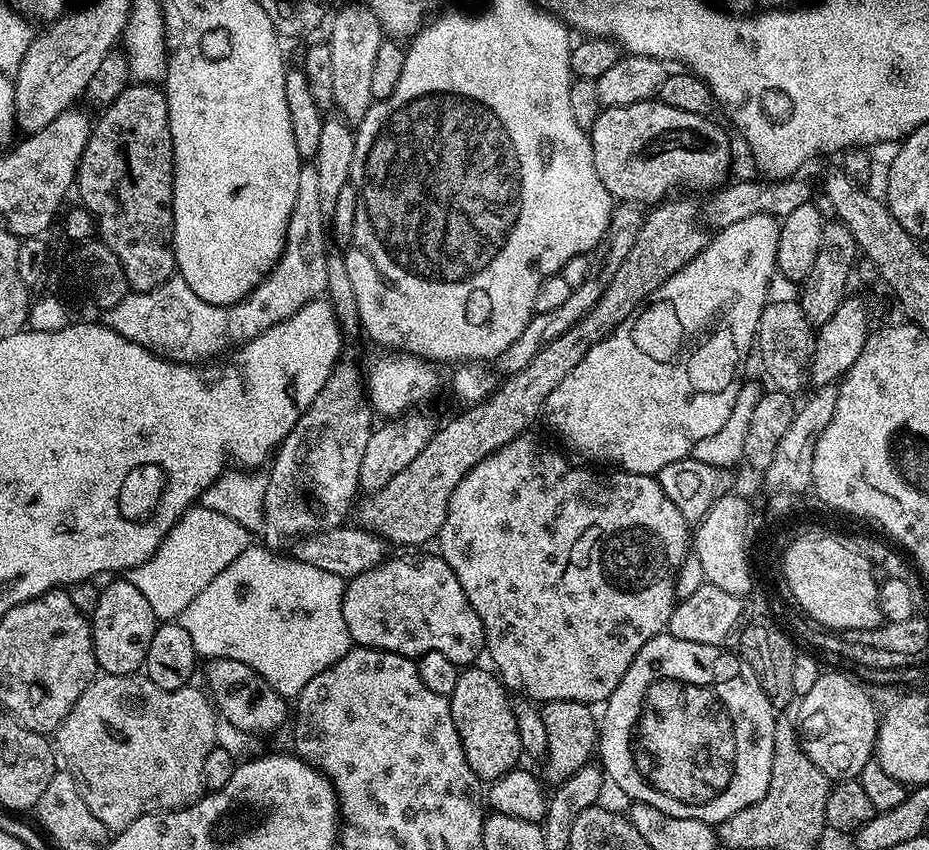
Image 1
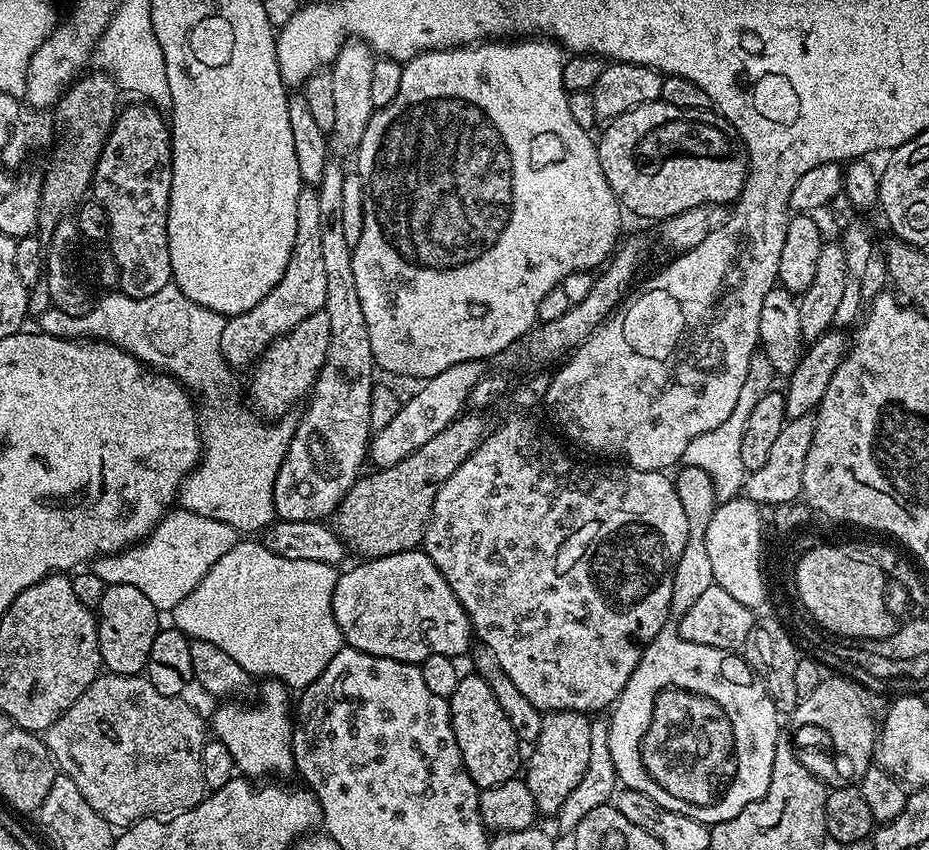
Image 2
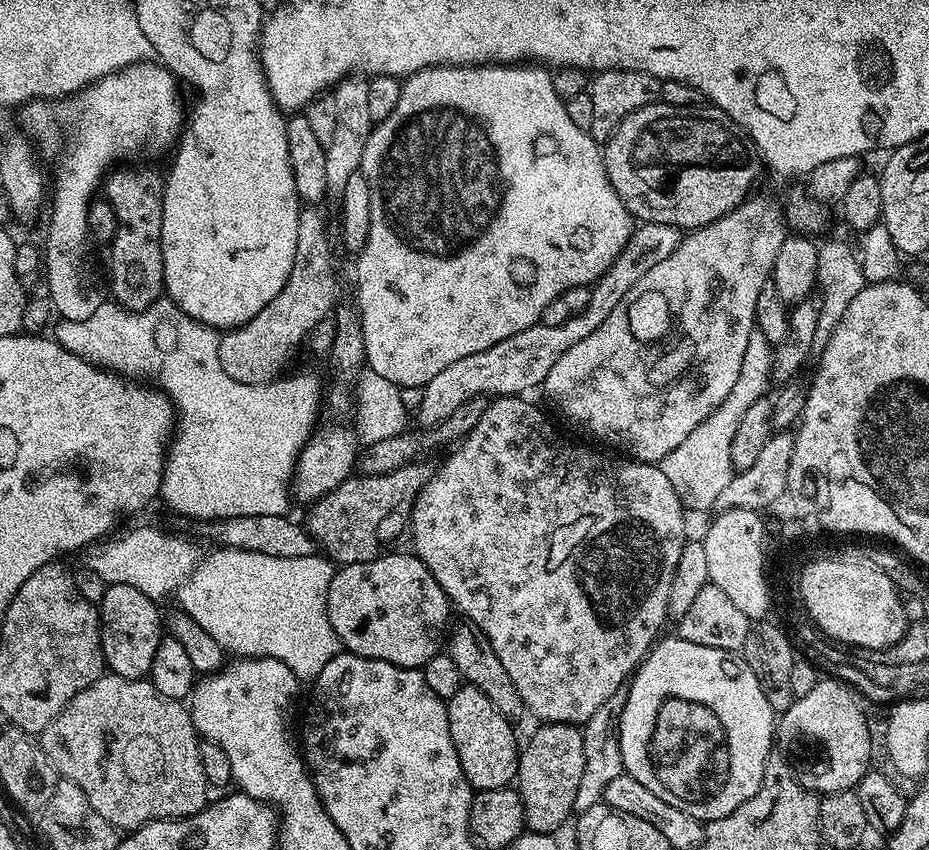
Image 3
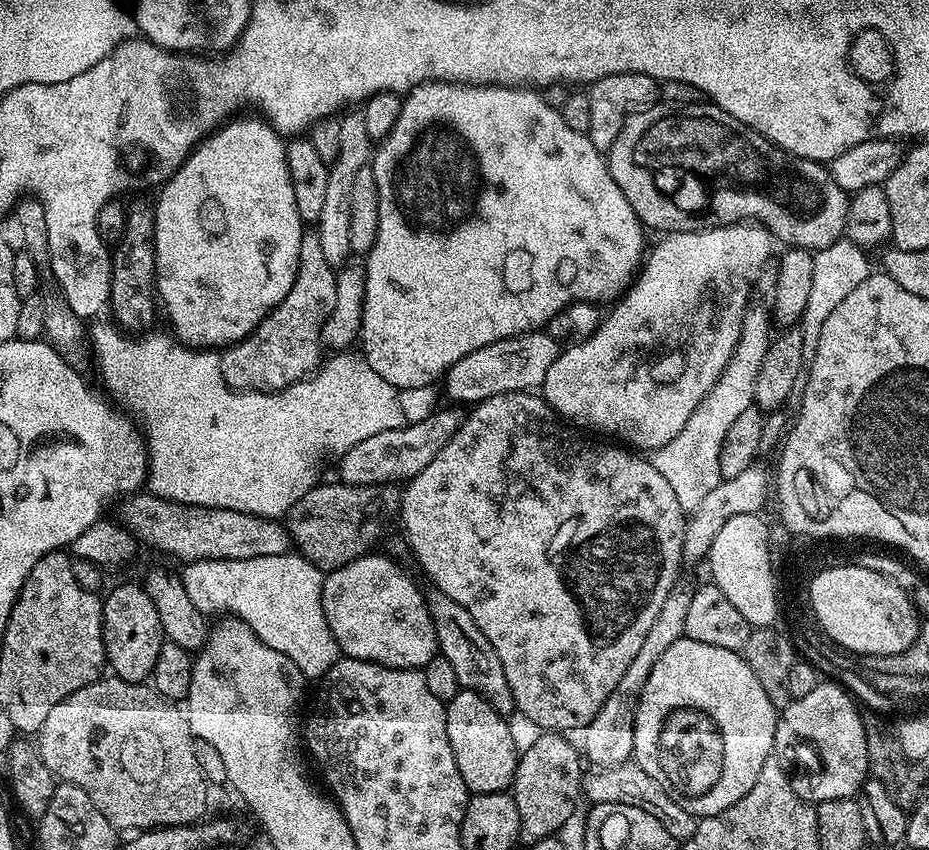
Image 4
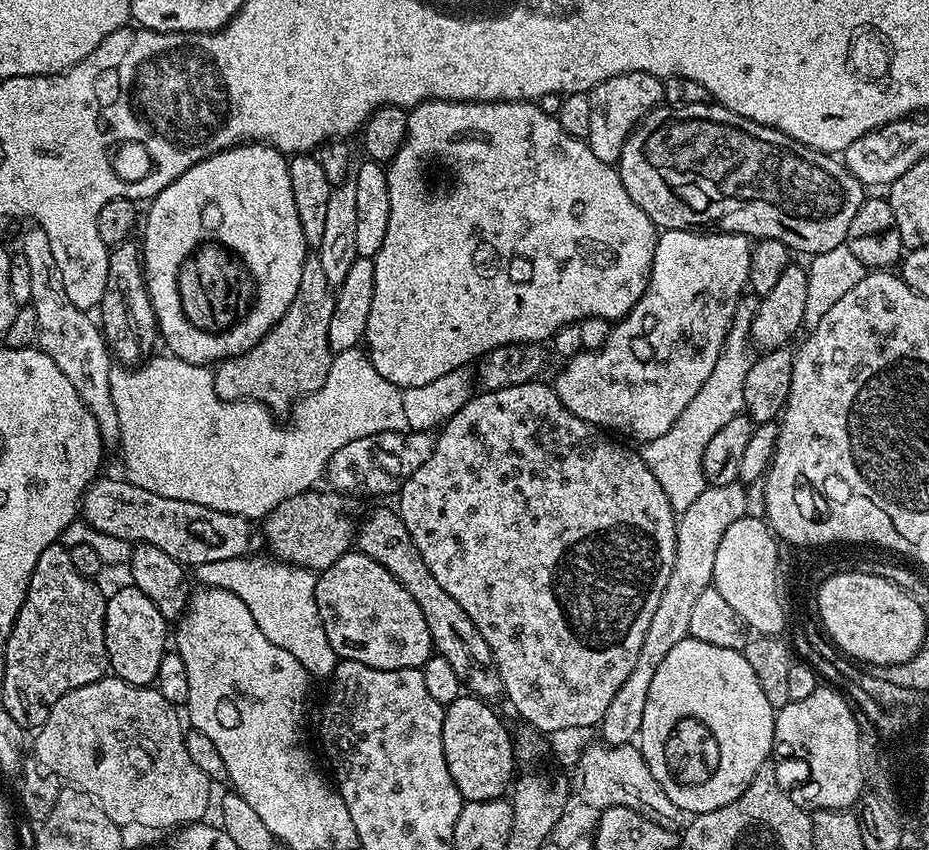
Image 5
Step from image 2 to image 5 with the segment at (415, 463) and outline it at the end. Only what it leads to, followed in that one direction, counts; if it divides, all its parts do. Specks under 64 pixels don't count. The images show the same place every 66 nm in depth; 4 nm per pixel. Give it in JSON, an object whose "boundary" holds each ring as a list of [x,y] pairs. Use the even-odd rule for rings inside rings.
{"boundary":[[[309,490],[294,494],[294,498],[286,498],[286,502],[274,506],[272,513],[262,521],[264,543],[275,559],[282,564],[309,568],[317,574],[334,566],[338,558],[353,551],[358,536],[357,521],[352,521],[348,513],[349,501],[335,490],[320,491]]]}

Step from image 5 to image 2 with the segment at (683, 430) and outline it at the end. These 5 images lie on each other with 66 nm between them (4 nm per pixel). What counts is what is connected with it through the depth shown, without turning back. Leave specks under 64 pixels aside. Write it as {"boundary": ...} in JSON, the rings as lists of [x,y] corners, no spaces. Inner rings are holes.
{"boundary":[[[757,354],[750,358],[750,370],[746,374],[746,382],[742,382],[742,391],[738,393],[738,402],[734,406],[730,418],[722,422],[722,426],[714,426],[706,434],[698,434],[690,446],[686,446],[686,454],[683,463],[690,466],[698,466],[698,470],[706,470],[714,482],[717,501],[723,502],[732,499],[743,489],[746,473],[742,466],[742,434],[746,434],[746,422],[750,413],[754,411],[754,405],[761,400],[767,392],[773,391],[772,384],[778,380],[777,372],[770,364],[768,357]]]}

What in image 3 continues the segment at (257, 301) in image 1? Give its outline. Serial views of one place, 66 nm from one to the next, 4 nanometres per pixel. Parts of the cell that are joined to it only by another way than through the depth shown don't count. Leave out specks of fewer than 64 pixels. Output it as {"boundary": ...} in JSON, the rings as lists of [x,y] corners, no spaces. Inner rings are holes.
{"boundary":[[[304,206],[300,210],[300,221],[298,222],[298,246],[294,254],[294,266],[290,270],[290,278],[286,286],[270,302],[270,306],[262,306],[250,322],[242,326],[225,331],[220,338],[218,346],[218,359],[222,361],[222,370],[230,374],[238,382],[247,384],[266,384],[281,375],[285,371],[284,367],[296,356],[296,351],[303,346],[311,337],[314,329],[321,327],[325,323],[324,319],[329,319],[330,313],[338,303],[336,297],[336,268],[332,265],[332,246],[328,242],[328,224],[324,221],[321,209],[316,206]]]}

